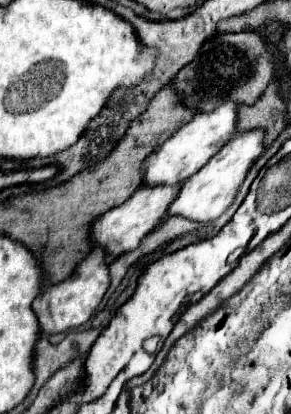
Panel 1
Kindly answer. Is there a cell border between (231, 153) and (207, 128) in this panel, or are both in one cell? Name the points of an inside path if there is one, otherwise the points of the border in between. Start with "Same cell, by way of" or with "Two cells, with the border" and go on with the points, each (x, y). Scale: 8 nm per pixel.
Two cells, with the border (181, 183), (194, 176), (196, 172), (199, 172), (200, 168), (203, 168), (212, 159), (212, 156), (215, 156), (238, 131)

